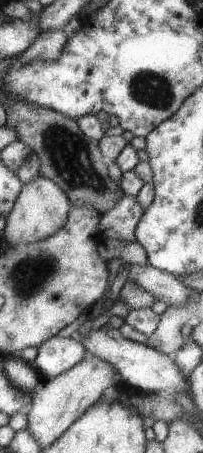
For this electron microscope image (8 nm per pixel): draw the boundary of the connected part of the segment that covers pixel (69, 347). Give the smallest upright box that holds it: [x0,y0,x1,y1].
[32,335,88,380]

